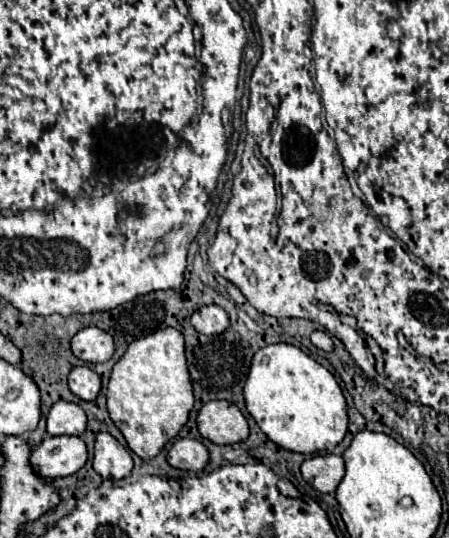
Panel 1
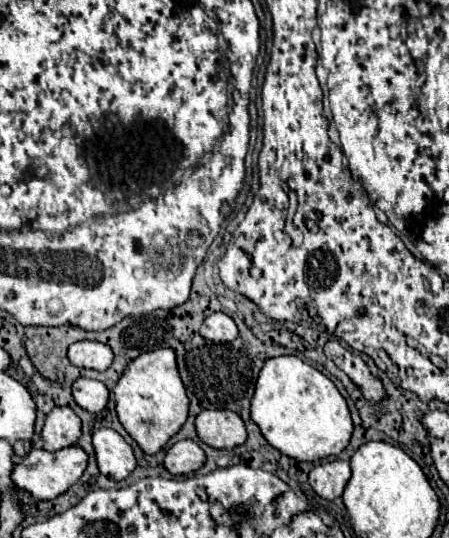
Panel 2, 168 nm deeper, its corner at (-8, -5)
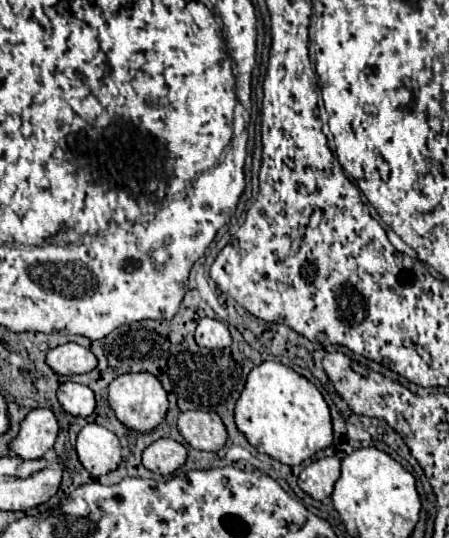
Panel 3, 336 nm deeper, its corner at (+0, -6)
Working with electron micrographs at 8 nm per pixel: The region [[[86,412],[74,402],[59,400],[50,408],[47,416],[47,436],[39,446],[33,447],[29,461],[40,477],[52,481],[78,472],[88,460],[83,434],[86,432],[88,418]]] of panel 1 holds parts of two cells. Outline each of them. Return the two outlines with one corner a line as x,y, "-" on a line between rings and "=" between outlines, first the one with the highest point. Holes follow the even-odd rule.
59,400
50,408
47,416
47,436
80,436
86,432
86,412
74,402
=
46,436
39,446
33,447
29,461
40,477
52,481
78,472
88,460
84,437

